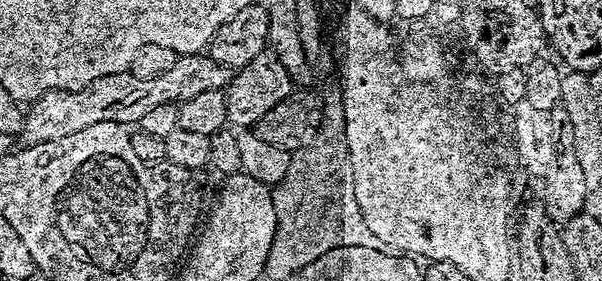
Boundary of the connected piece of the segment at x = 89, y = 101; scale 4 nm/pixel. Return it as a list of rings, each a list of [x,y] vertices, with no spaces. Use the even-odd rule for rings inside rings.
[[[201,52],[177,57],[174,68],[162,72],[162,76],[154,76],[154,80],[138,80],[125,72],[102,76],[80,90],[51,90],[27,107],[24,127],[20,129],[18,138],[24,146],[34,146],[50,140],[62,140],[62,136],[74,136],[74,132],[94,128],[94,124],[136,124],[150,108],[177,105],[194,100],[194,96],[201,92],[223,90],[232,75],[233,71]]]

